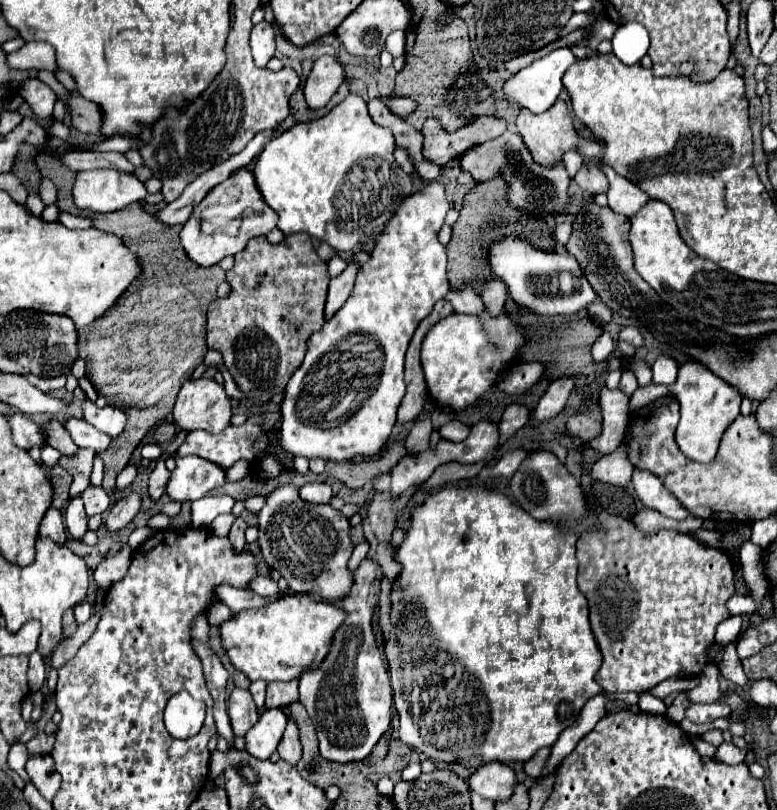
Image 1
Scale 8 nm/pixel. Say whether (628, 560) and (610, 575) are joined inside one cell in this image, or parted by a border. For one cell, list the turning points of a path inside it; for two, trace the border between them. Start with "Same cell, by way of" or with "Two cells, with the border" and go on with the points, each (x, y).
Same cell, by way of (621, 562), (615, 571)

